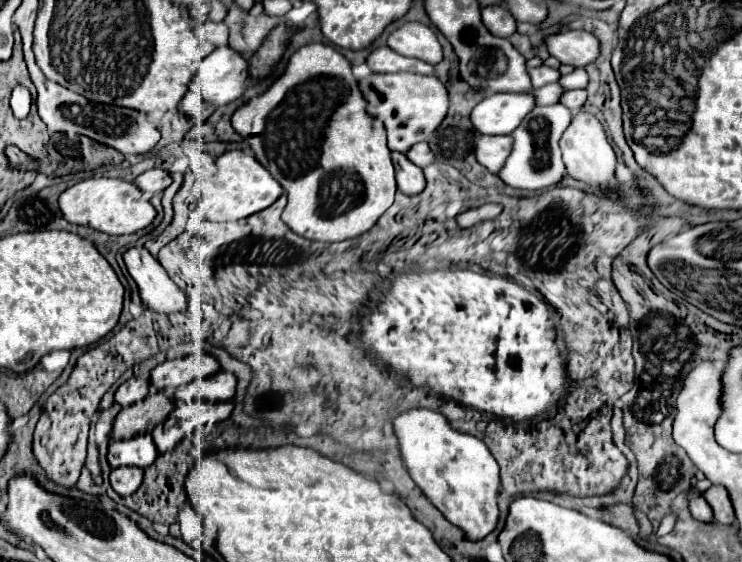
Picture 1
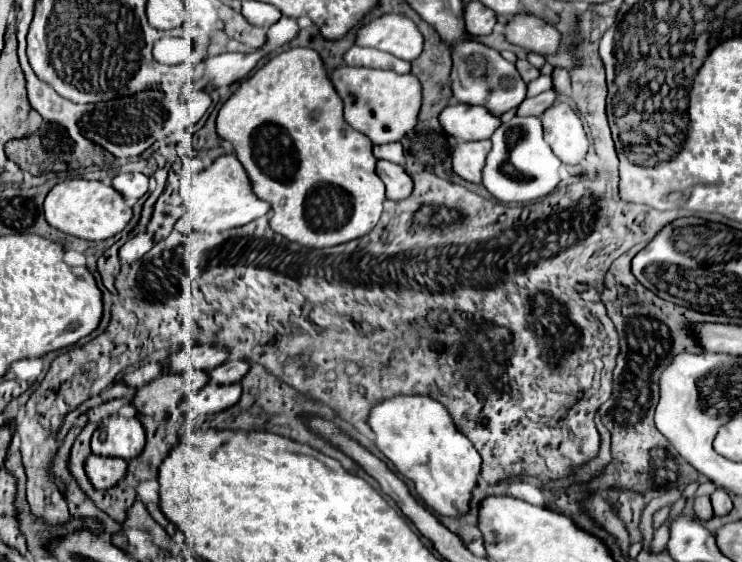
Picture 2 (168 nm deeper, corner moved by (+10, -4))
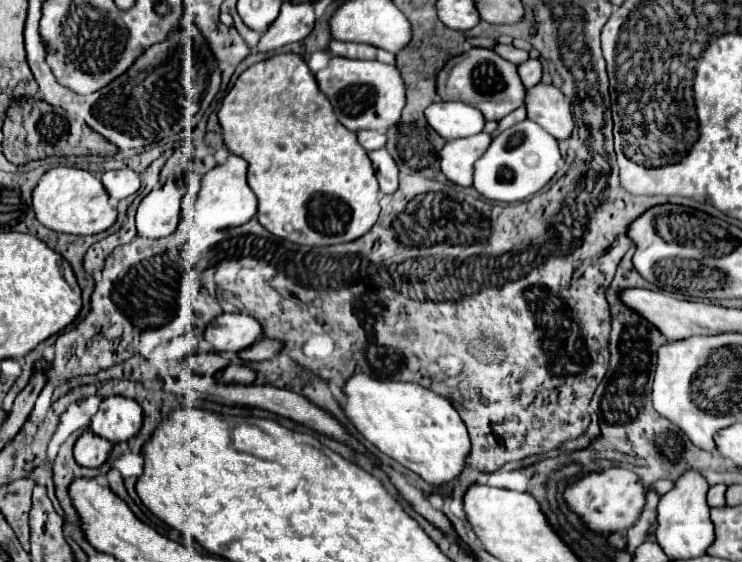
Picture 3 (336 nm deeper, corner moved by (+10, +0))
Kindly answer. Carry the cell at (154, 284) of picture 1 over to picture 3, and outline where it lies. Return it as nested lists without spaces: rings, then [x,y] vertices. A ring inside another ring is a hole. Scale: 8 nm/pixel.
[[[166,184],[164,188],[152,190],[138,206],[136,212],[136,228],[138,236],[142,238],[162,238],[176,230],[178,226],[178,212],[180,212],[180,198],[184,196],[184,184]]]

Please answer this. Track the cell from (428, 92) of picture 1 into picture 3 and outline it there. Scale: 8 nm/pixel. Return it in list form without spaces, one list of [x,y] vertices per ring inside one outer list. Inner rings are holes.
[[[334,56],[330,64],[316,74],[320,90],[334,106],[336,118],[352,132],[358,130],[390,130],[400,118],[406,104],[406,86],[396,66],[382,64],[378,60],[350,60]]]

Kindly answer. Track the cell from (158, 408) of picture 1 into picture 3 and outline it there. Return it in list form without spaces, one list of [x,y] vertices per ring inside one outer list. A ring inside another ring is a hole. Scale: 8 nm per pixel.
[[[206,352],[206,354],[190,354],[186,358],[186,366],[200,376],[212,376],[218,370],[222,370],[228,364],[228,360],[216,352]]]

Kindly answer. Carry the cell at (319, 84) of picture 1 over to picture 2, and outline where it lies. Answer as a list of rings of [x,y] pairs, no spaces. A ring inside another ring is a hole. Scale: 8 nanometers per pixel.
[[[290,48],[290,50],[284,50],[284,52],[276,54],[272,60],[268,60],[254,76],[246,78],[238,86],[238,90],[218,110],[216,130],[218,130],[220,138],[230,140],[234,144],[236,156],[240,158],[246,174],[250,178],[254,194],[260,200],[266,200],[270,204],[270,208],[272,208],[270,228],[276,234],[284,236],[290,242],[306,246],[306,248],[328,248],[328,246],[338,246],[338,244],[362,238],[376,226],[376,222],[380,218],[380,212],[382,212],[382,202],[384,202],[386,196],[384,196],[384,182],[376,174],[376,158],[372,154],[372,142],[364,134],[358,134],[356,130],[350,130],[350,126],[346,126],[346,120],[342,118],[342,100],[338,98],[338,94],[336,94],[336,90],[334,90],[334,86],[332,86],[332,82],[328,78],[328,72],[324,70],[324,62],[320,60],[318,52],[314,52],[312,48]]]

